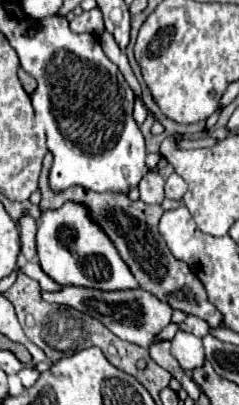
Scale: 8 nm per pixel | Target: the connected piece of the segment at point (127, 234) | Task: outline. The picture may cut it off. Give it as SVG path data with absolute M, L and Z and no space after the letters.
M46 154L44 168L40 174L40 192L42 192L40 210L42 212L50 210L50 208L60 208L66 200L86 204L92 220L98 226L102 226L102 230L114 242L118 254L128 264L130 272L134 274L134 278L138 280L142 290L152 292L162 302L168 302L174 310L182 310L186 314L194 314L194 316L206 320L212 328L220 326L222 314L218 312L218 308L214 308L214 304L210 304L202 282L194 276L194 272L190 272L190 268L184 260L174 258L170 254L170 248L166 248L166 242L162 240L162 236L158 232L158 220L162 218L162 208L158 204L146 204L142 200L130 200L124 192L94 192L94 190L84 190L80 186L66 188L62 192L54 192L50 188L50 182L48 182L50 164L52 164L52 156Z

